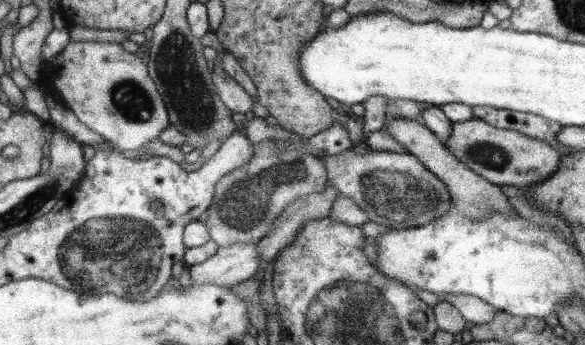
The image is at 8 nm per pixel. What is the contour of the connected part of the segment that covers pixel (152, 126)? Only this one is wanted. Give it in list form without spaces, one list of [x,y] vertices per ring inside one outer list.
[[[69,42],[62,51],[60,51],[51,62],[56,66],[58,73],[54,76],[52,84],[54,84],[54,94],[61,100],[61,102],[68,106],[70,110],[78,117],[78,120],[90,130],[94,130],[96,134],[100,134],[104,140],[109,144],[114,144],[116,150],[138,150],[143,148],[144,144],[152,142],[159,138],[162,130],[170,126],[170,117],[168,117],[168,109],[164,106],[164,101],[158,92],[156,83],[152,80],[148,72],[148,65],[146,65],[145,58],[139,58],[136,53],[130,53],[122,48],[120,43],[112,42]]]

